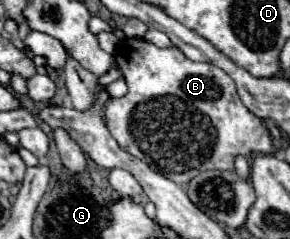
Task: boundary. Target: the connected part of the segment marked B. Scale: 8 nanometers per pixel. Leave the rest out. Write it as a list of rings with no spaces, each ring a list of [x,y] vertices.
[[[134,38],[122,40],[114,58],[124,72],[128,94],[112,98],[110,104],[104,106],[106,126],[122,150],[146,162],[154,172],[164,174],[176,184],[186,184],[204,170],[234,170],[236,156],[250,156],[254,150],[274,154],[270,132],[264,128],[262,120],[242,104],[232,78],[228,78],[218,66],[192,62],[176,46],[158,48],[146,40]]]

